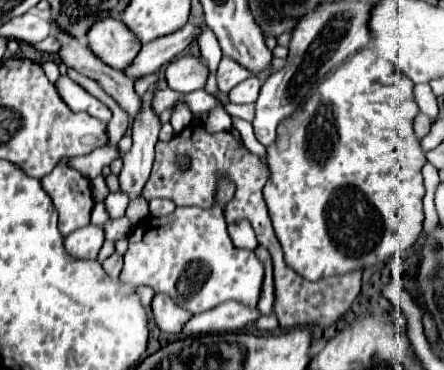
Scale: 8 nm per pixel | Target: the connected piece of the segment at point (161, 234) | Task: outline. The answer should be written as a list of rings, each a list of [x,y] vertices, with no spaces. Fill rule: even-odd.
[[[223,177],[218,183],[217,201],[211,209],[199,209],[199,207],[177,207],[171,215],[167,217],[159,217],[159,219],[143,219],[135,231],[129,237],[129,251],[125,253],[125,263],[123,263],[123,271],[121,271],[121,283],[133,283],[133,285],[147,285],[151,287],[155,293],[165,293],[171,299],[175,299],[175,303],[179,303],[179,307],[185,307],[191,313],[203,313],[209,311],[213,307],[217,307],[219,303],[225,301],[239,301],[245,303],[247,307],[257,307],[259,301],[259,291],[261,291],[261,283],[263,283],[263,265],[259,263],[259,259],[255,257],[253,251],[247,249],[237,249],[233,247],[229,235],[227,235],[227,223],[223,217],[223,205],[232,199],[235,192],[235,185],[228,178]],[[201,269],[207,271],[207,279],[201,287]]]

